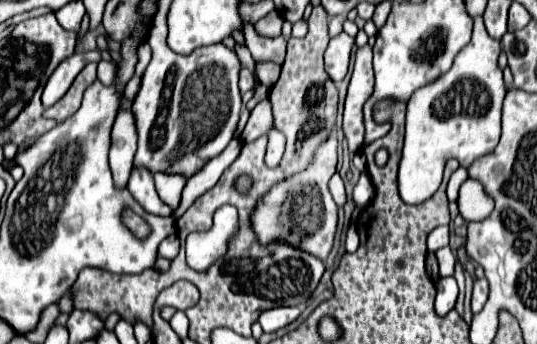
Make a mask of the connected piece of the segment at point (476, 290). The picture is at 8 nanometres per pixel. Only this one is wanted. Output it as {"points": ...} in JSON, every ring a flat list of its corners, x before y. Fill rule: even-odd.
{"points":[[486,278,477,279,474,282,472,297,471,297,471,310,476,314,482,310,484,302,488,300,488,280]]}

